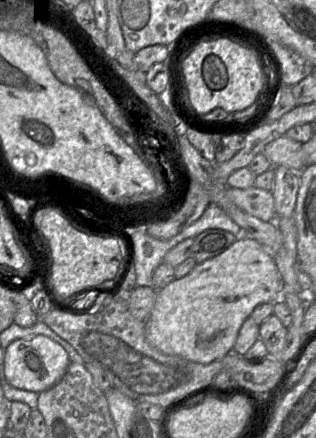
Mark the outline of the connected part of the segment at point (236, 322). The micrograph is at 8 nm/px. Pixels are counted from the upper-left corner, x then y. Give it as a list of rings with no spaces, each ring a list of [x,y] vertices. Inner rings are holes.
[[[237,239],[219,255],[196,264],[189,274],[174,279],[157,291],[154,307],[145,324],[147,340],[154,348],[166,355],[209,364],[233,350],[244,321],[256,306],[274,303],[280,299],[283,295],[283,285],[283,279],[273,256],[262,245],[254,239]]]

